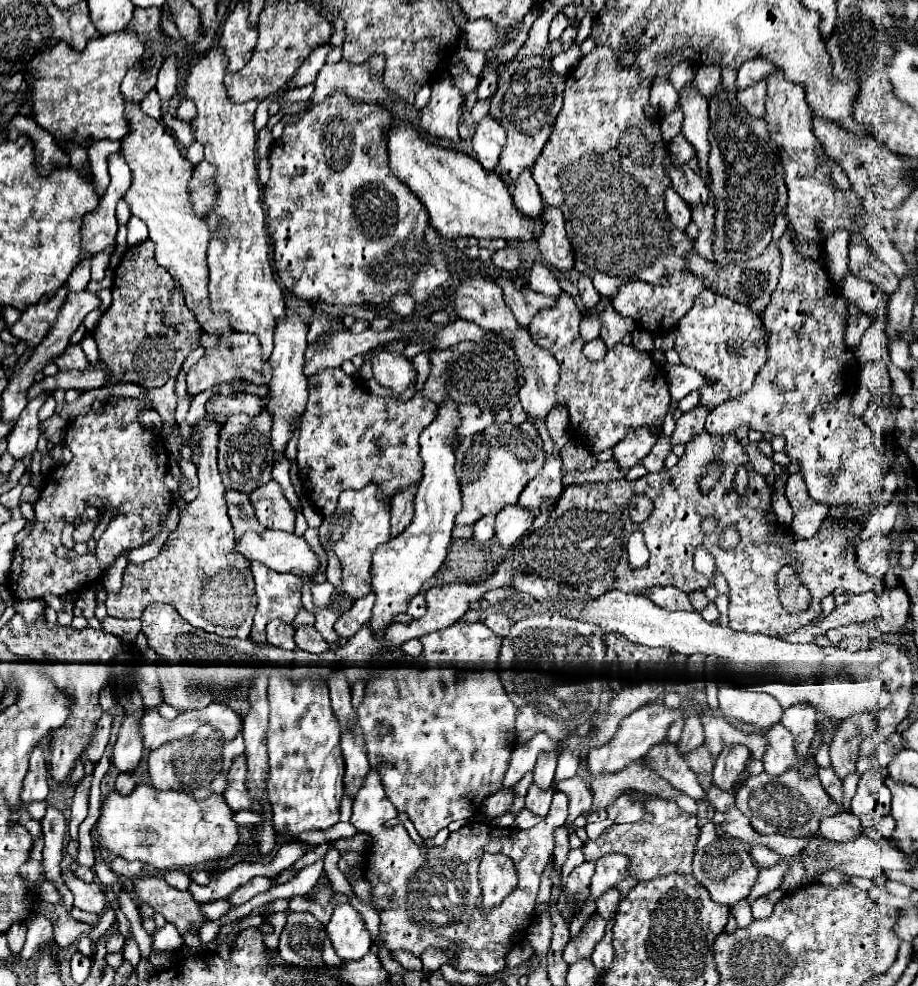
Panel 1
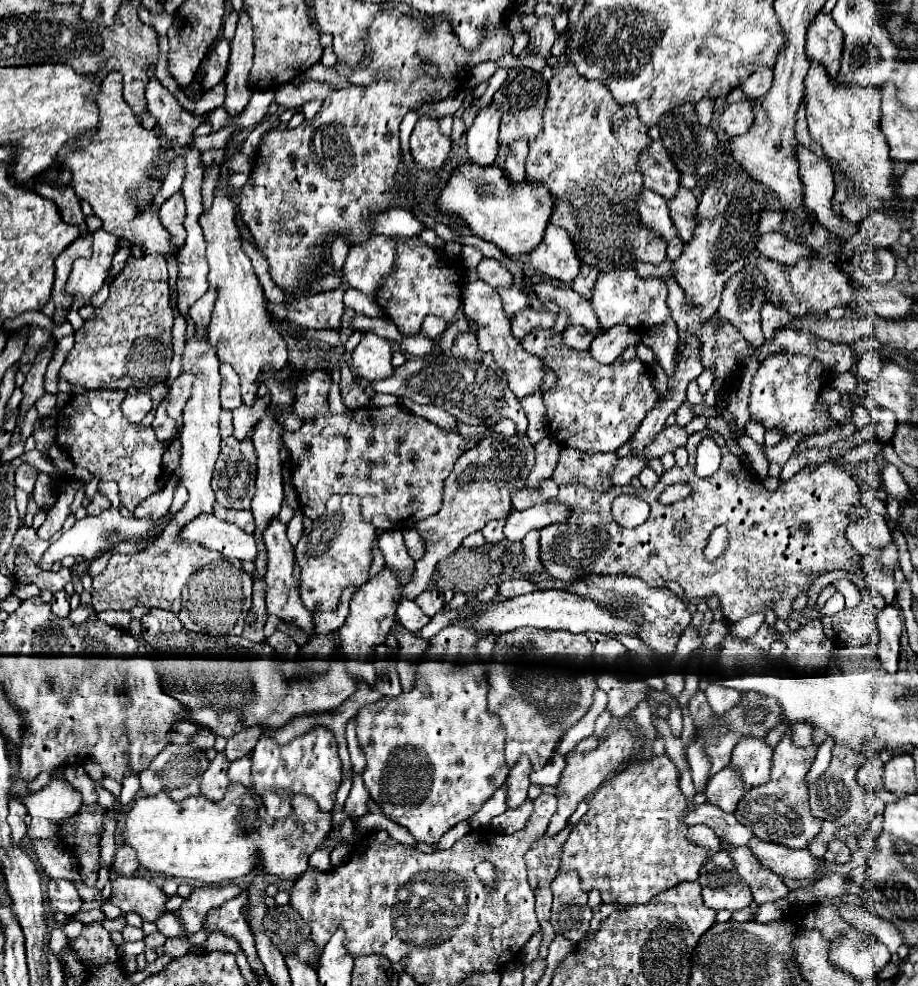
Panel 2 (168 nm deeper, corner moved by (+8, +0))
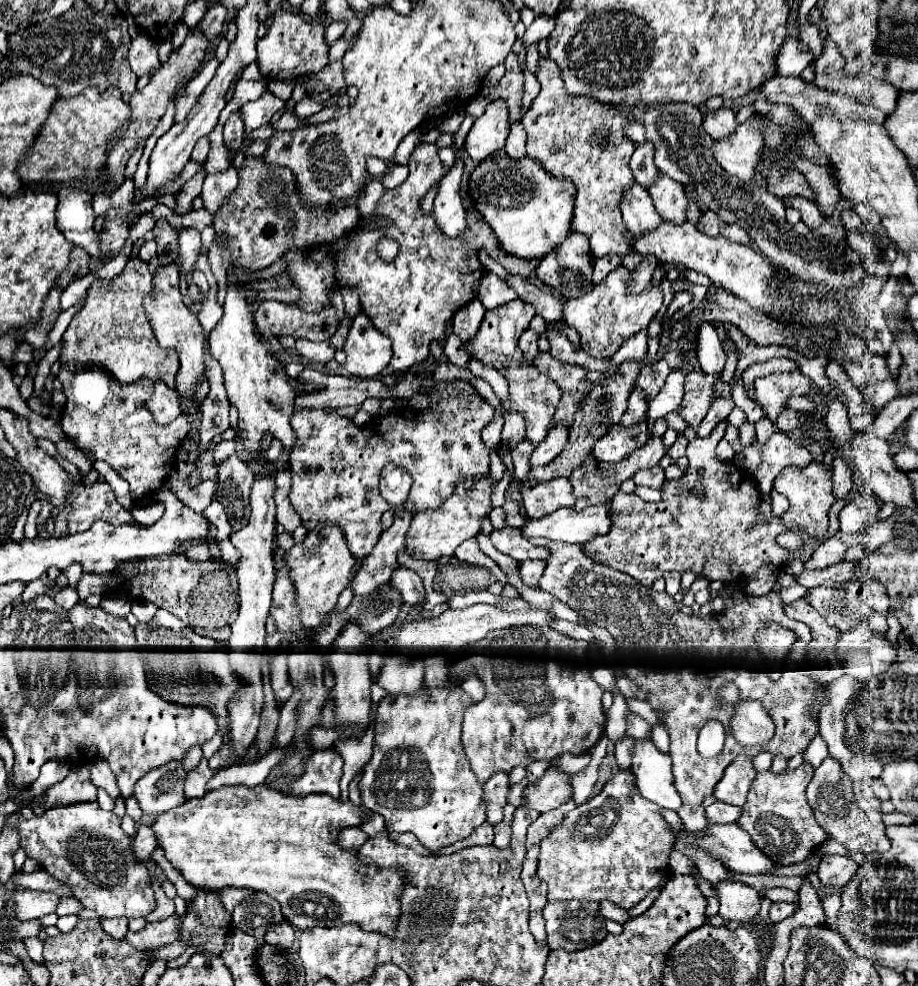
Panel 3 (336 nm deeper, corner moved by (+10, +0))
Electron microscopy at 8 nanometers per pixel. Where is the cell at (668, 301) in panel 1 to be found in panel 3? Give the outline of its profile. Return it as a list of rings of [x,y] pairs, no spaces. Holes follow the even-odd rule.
[[[624,266],[614,268],[600,284],[596,284],[588,294],[580,298],[572,298],[564,304],[564,322],[578,330],[582,342],[586,342],[586,350],[594,354],[594,358],[610,358],[624,340],[634,336],[636,332],[648,328],[650,320],[662,308],[664,294],[660,284],[648,284],[638,294],[628,294],[626,288],[632,284],[630,270]]]

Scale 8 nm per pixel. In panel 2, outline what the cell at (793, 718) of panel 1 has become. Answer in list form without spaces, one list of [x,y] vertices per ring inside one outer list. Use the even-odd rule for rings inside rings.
[[[784,734],[780,742],[788,742],[788,744],[776,746],[774,756],[772,756],[772,774],[770,774],[768,784],[748,790],[744,798],[740,800],[734,816],[738,822],[748,826],[756,838],[800,850],[800,848],[806,848],[808,842],[816,838],[822,826],[822,820],[810,814],[808,788],[804,784],[806,774],[816,756],[816,746],[796,748],[790,742],[790,734]]]

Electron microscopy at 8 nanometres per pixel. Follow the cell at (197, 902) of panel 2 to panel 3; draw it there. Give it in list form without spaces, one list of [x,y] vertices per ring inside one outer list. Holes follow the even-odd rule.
[[[188,910],[178,916],[170,916],[162,922],[152,922],[152,924],[146,924],[146,928],[142,932],[128,932],[124,936],[126,942],[130,942],[134,948],[138,950],[154,950],[158,946],[164,946],[164,944],[172,944],[174,940],[180,938],[180,928],[182,928],[182,920],[184,916],[188,914]]]

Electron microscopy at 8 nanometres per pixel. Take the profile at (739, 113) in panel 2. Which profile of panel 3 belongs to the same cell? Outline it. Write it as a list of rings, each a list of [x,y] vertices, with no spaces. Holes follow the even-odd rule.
[[[720,108],[716,112],[704,112],[704,128],[714,140],[722,140],[734,134],[738,126],[736,112],[730,108]]]

